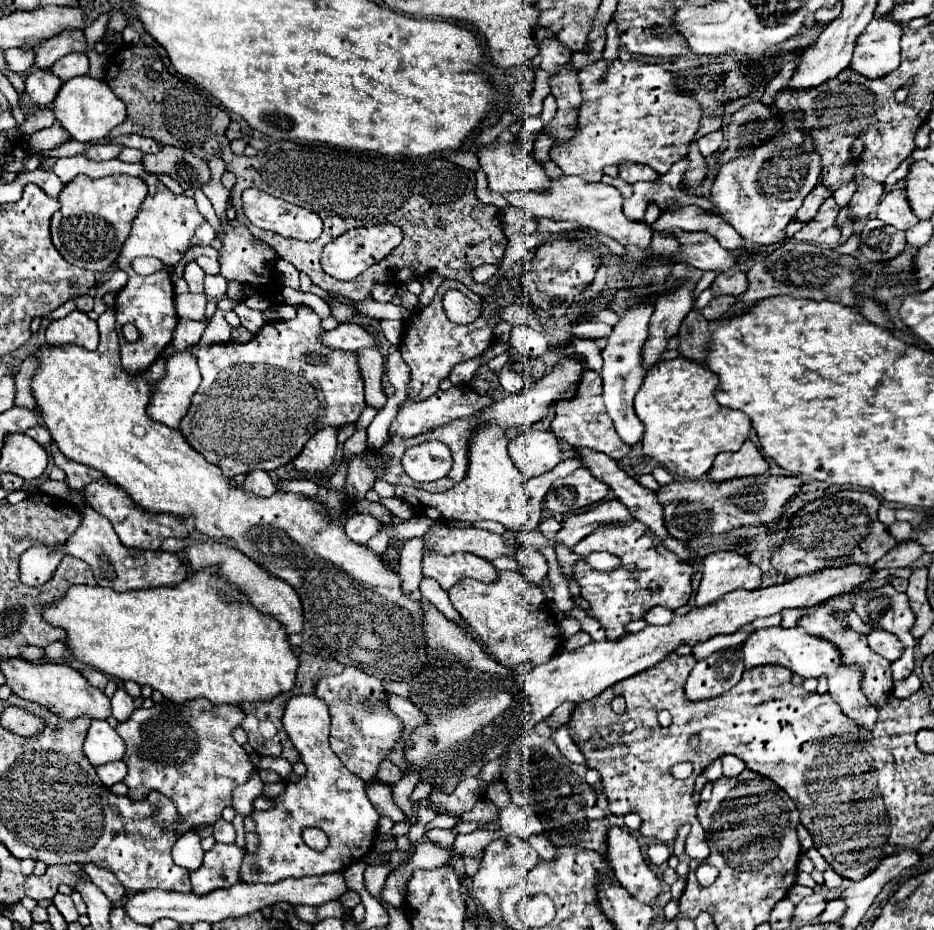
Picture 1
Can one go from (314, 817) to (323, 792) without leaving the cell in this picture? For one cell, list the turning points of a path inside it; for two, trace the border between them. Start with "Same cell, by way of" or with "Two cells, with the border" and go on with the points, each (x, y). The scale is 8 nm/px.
Same cell, by way of (317, 805)

